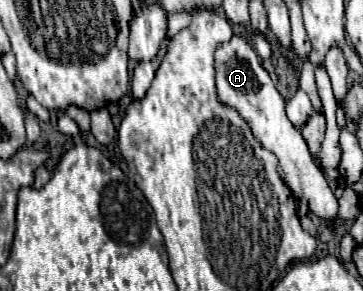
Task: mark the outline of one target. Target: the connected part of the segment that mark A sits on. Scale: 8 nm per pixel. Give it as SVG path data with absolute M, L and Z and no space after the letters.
M235 34L229 44L221 46L217 50L215 60L217 60L217 94L219 94L219 100L227 106L233 106L249 122L255 138L279 158L279 164L285 172L285 182L291 188L291 192L299 200L305 198L309 204L309 210L317 218L321 218L323 222L335 220L337 208L339 208L337 198L333 196L323 172L313 164L313 158L307 150L303 136L287 120L285 100L277 92L267 70L261 66L261 60L259 60L257 52L251 48L251 44L245 38Z

